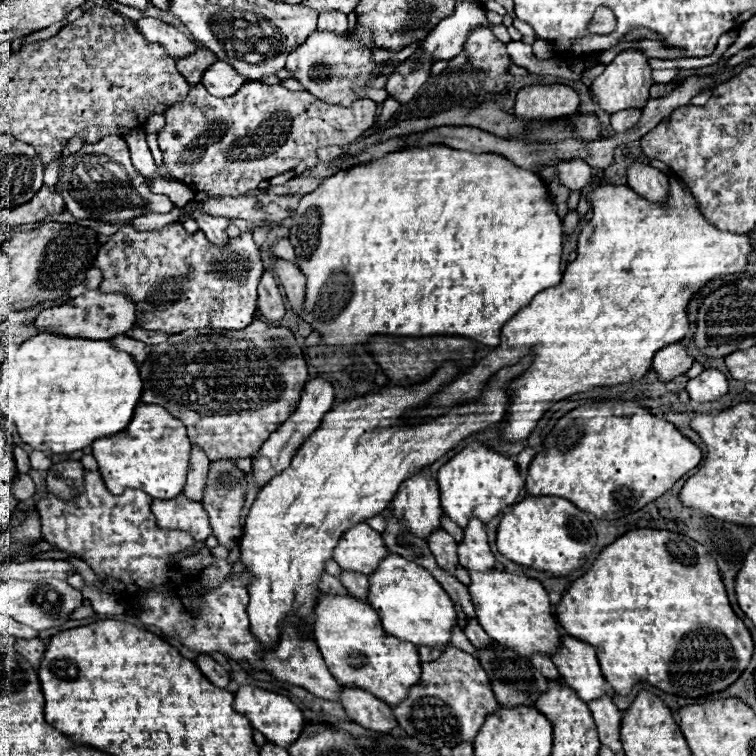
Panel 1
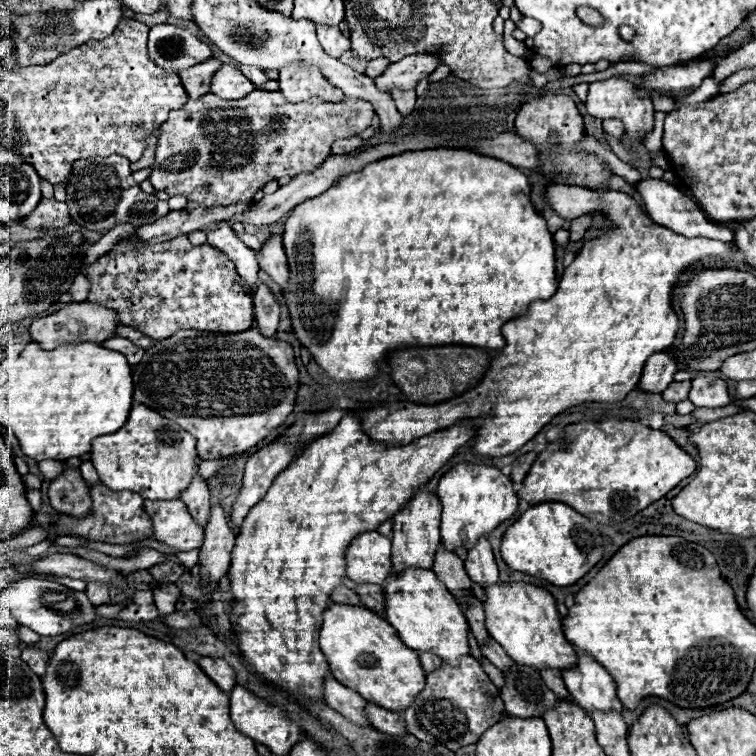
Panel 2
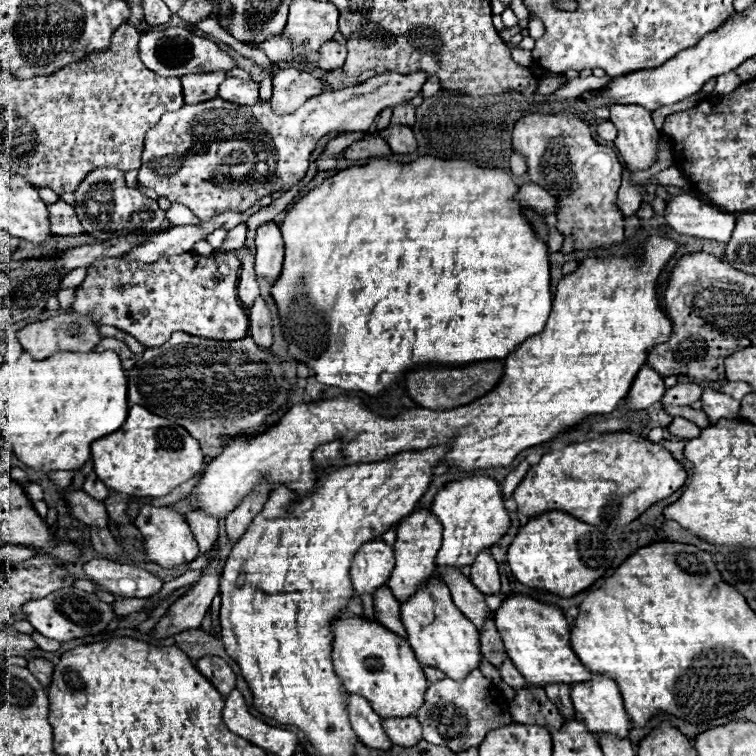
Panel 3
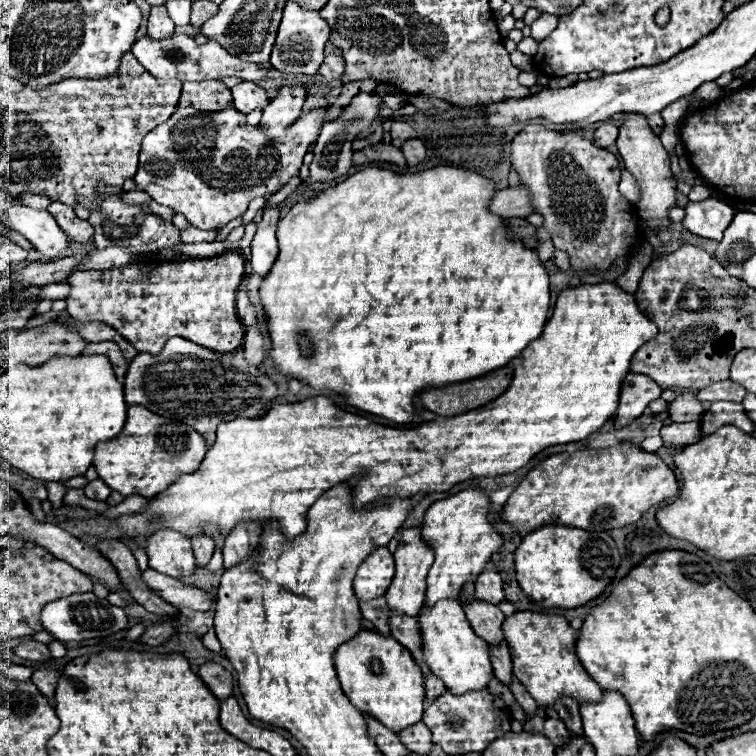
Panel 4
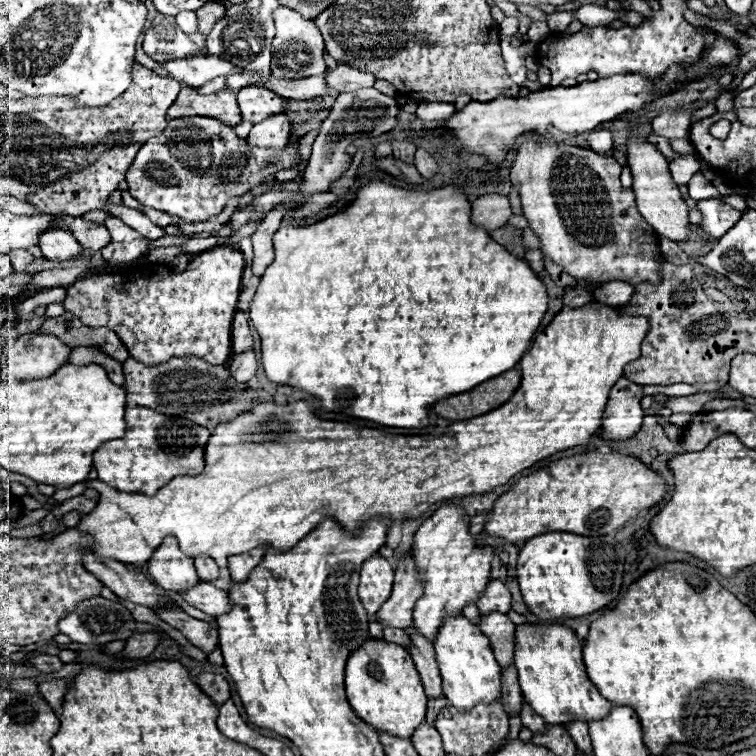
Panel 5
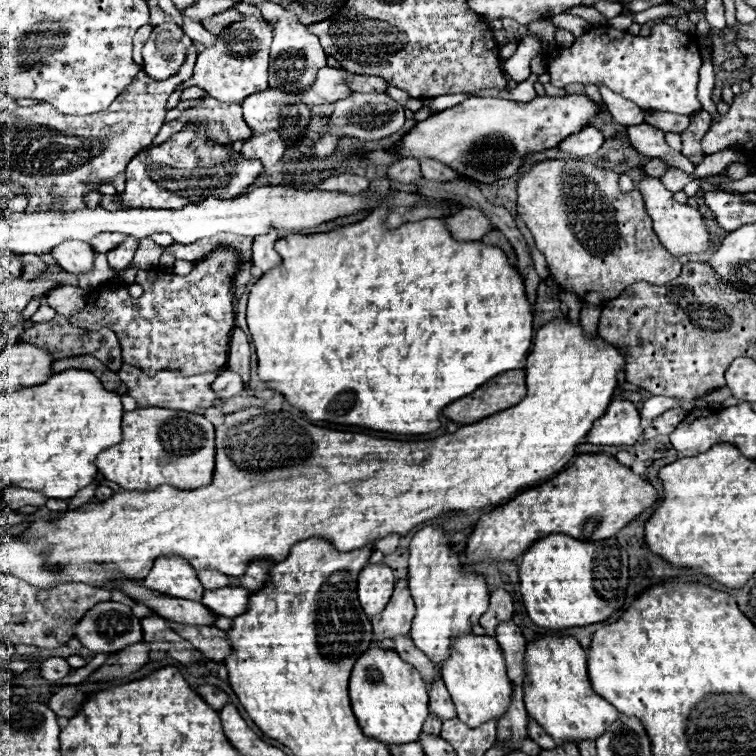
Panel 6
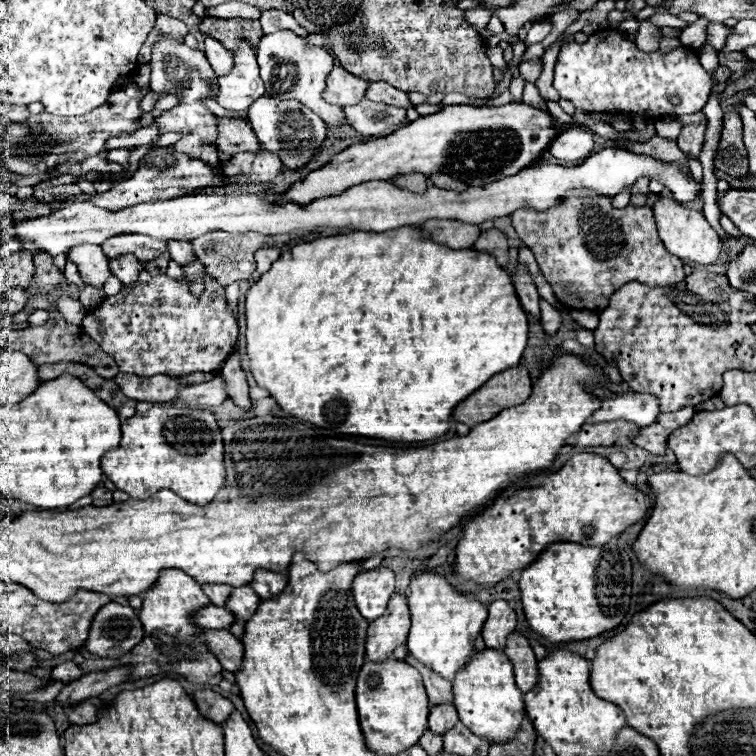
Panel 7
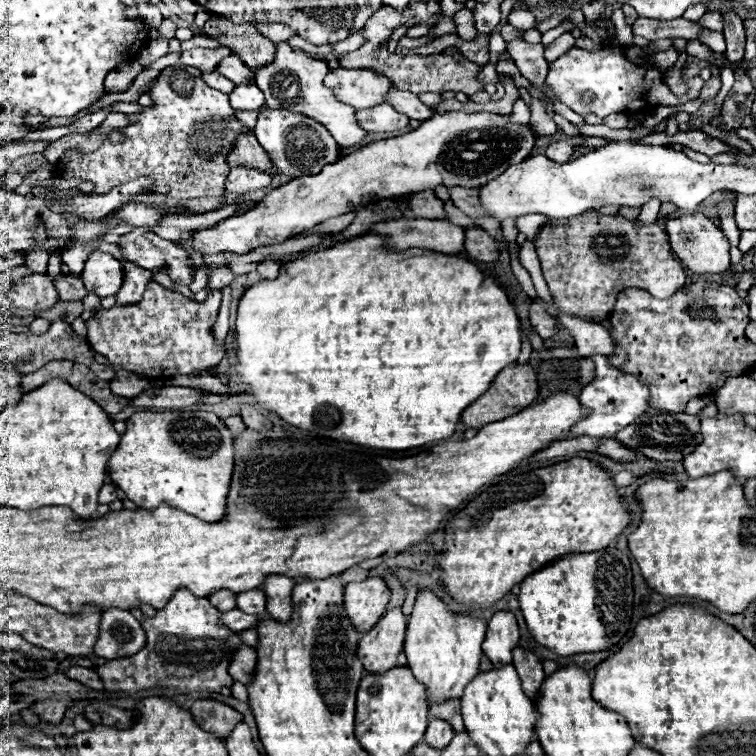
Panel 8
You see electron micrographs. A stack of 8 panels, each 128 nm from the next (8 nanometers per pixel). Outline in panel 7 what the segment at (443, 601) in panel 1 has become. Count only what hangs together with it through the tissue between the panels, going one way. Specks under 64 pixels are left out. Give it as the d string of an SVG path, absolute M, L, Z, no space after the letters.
M488 648L474 652L474 658L460 670L452 688L460 722L468 726L476 736L488 740L490 744L502 744L516 738L516 732L524 720L524 694L514 682L512 662L504 652Z

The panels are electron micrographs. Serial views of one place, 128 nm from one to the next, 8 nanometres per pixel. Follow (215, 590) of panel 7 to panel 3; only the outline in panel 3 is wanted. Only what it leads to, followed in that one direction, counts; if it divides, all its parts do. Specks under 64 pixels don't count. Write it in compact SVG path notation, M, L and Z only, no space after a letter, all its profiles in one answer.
M196 510L188 512L186 520L188 520L188 526L190 526L196 542L198 542L200 554L206 554L218 538L218 520L208 518L204 512L196 512Z

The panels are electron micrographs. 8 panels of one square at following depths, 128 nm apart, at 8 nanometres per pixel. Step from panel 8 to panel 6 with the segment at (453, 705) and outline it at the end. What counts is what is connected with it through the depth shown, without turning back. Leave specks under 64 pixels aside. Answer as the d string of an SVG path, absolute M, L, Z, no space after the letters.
M398 636L398 640L396 640L396 652L400 654L400 658L404 662L412 664L422 674L422 678L428 684L432 684L440 676L440 670L436 670L436 666L420 650L416 650L416 646L410 640L410 636Z

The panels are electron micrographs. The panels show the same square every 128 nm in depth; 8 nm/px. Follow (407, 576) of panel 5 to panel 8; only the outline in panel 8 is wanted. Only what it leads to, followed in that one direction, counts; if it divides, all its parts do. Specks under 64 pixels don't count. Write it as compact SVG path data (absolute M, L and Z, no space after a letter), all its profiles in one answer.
M394 608L390 612L386 612L380 622L372 628L372 632L366 632L360 642L358 642L358 650L356 656L362 662L364 670L368 674L384 674L388 670L392 670L396 666L396 658L402 652L404 646L404 634L406 634L406 616L402 614L400 608Z

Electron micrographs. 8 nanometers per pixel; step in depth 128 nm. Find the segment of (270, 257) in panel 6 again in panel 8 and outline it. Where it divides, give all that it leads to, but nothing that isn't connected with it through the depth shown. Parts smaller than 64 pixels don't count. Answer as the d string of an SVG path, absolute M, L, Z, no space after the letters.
M272 260L258 264L258 274L260 274L264 280L274 280L274 278L278 278L278 270L280 270L280 264L276 264L276 262L272 262Z

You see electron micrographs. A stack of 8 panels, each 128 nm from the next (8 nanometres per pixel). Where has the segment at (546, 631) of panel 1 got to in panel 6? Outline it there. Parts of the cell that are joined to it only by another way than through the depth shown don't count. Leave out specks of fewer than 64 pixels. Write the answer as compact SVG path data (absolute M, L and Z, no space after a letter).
M542 636L528 644L524 660L526 660L526 678L524 678L526 712L532 720L536 720L546 730L548 736L552 736L556 746L568 742L578 744L582 740L596 742L608 730L608 726L620 718L618 710L592 690L586 672L586 662L588 662L586 650L572 636Z

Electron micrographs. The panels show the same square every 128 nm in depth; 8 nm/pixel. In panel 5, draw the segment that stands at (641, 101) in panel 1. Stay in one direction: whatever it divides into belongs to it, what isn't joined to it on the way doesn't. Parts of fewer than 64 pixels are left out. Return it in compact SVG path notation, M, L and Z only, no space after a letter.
M632 132L628 136L628 166L630 166L632 176L634 176L632 190L636 194L638 210L644 216L644 220L660 236L664 236L672 242L690 240L690 220L688 220L690 208L682 200L682 196L678 192L678 186L674 184L674 180L668 172L668 162L664 160L664 156L658 152L656 146L652 146L644 136L640 136L636 132Z

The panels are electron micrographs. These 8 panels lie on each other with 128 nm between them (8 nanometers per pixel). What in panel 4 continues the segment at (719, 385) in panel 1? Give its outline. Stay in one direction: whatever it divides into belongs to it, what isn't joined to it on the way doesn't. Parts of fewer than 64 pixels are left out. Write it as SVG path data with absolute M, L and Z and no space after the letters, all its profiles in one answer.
M716 402L716 404L712 404L706 410L706 414L700 420L702 436L714 434L720 426L726 426L726 424L732 424L732 426L744 430L746 434L754 434L754 424L748 418L748 414L744 412L742 404L736 404L736 402Z

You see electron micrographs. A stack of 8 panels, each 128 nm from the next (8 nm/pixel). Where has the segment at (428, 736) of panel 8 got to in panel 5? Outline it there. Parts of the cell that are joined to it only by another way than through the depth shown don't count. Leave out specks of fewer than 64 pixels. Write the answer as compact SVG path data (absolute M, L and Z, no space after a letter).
M408 626L406 632L412 636L412 646L408 648L408 652L414 658L414 664L420 672L424 690L428 698L440 698L442 694L442 678L440 678L440 670L436 664L436 654L434 654L434 646L428 640L422 640L422 636L418 636L416 628Z

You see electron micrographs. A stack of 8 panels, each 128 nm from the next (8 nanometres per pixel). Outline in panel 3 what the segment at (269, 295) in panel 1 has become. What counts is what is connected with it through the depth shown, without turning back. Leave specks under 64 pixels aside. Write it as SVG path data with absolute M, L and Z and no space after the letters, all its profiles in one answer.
M256 298L256 304L248 312L248 320L250 320L248 336L254 338L254 342L260 348L270 350L270 346L272 346L272 316L262 298Z

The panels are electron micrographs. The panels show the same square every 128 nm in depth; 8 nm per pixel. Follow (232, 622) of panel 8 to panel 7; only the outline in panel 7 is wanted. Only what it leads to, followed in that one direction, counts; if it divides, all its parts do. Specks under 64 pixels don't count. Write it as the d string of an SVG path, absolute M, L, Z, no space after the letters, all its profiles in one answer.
M210 604L208 608L202 608L200 612L196 612L194 620L206 630L228 630L232 622L236 622L236 616L226 608L216 608Z

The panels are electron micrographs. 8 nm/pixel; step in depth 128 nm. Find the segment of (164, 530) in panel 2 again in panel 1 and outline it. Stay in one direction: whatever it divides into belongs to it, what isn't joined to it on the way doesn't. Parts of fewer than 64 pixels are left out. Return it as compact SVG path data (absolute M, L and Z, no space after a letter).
M182 494L176 496L176 500L154 500L152 512L160 528L188 532L196 542L204 542L212 534L202 504L196 504Z

